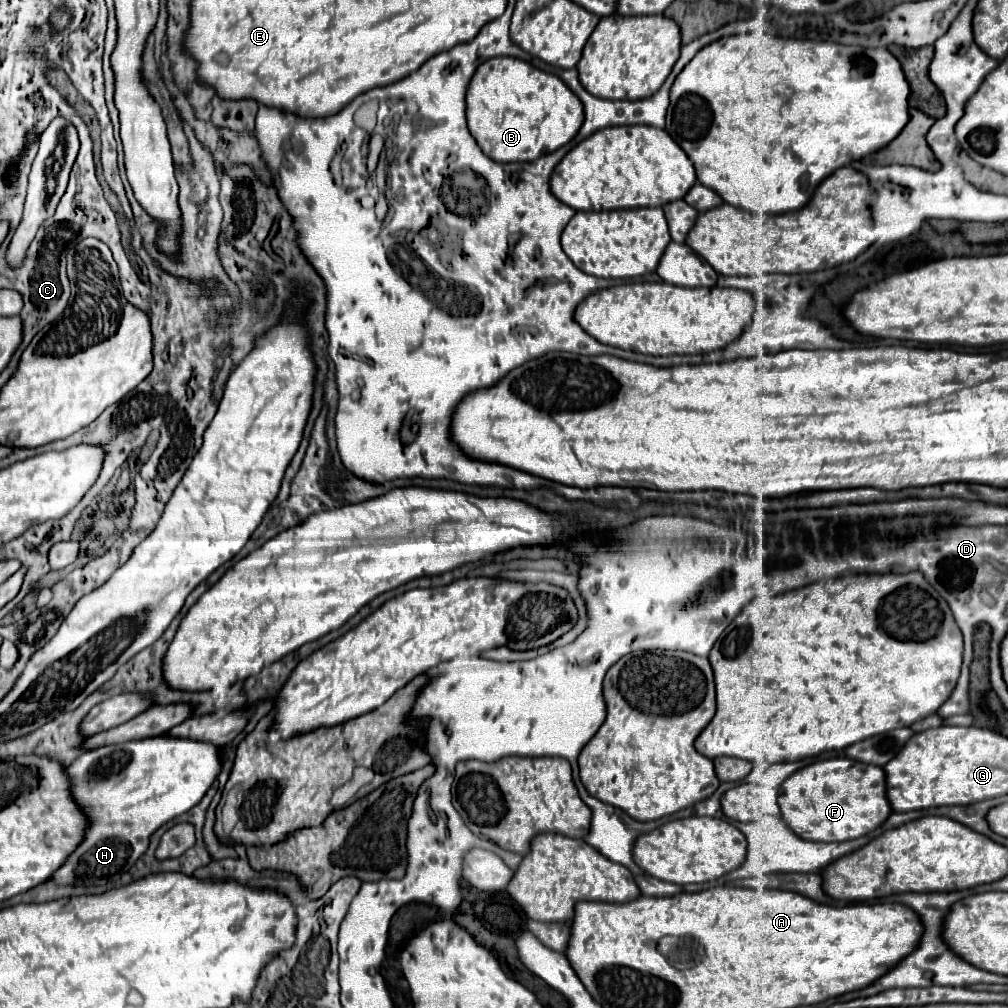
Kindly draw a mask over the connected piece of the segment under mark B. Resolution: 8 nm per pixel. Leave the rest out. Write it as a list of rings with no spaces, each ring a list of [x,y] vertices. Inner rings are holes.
[[[496,57],[478,65],[466,91],[468,129],[480,149],[498,163],[534,161],[566,145],[582,127],[582,103],[556,75],[514,57]]]

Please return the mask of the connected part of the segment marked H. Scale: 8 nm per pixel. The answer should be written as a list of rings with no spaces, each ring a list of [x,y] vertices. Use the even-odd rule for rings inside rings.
[[[150,737],[140,741],[126,741],[118,745],[100,747],[94,751],[86,751],[74,761],[68,769],[68,781],[70,781],[70,793],[74,801],[82,807],[86,813],[88,827],[84,831],[82,843],[70,853],[70,859],[62,863],[60,869],[54,871],[50,877],[52,881],[58,881],[58,885],[72,885],[72,887],[94,887],[88,895],[100,895],[104,891],[110,891],[114,887],[108,887],[110,883],[116,883],[122,873],[128,873],[130,867],[146,853],[150,845],[150,835],[168,823],[170,819],[186,813],[194,805],[200,803],[204,793],[210,789],[214,779],[220,771],[220,755],[218,747],[210,743],[200,743],[192,739],[172,739],[172,737]]]

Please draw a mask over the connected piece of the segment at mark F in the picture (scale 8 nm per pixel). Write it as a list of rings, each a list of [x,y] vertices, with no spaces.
[[[848,757],[816,761],[798,769],[780,785],[778,805],[786,825],[806,841],[848,841],[876,829],[892,813],[886,799],[886,777],[876,765]]]

